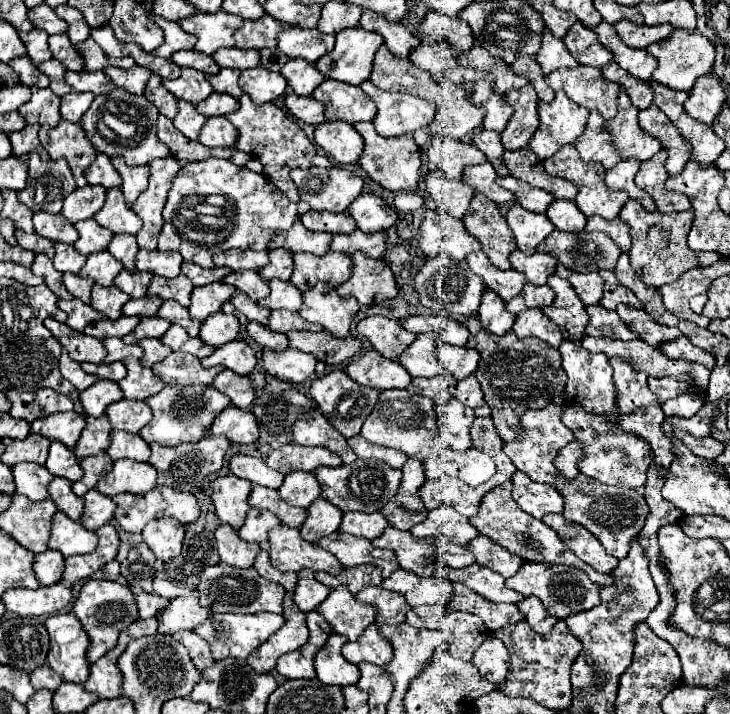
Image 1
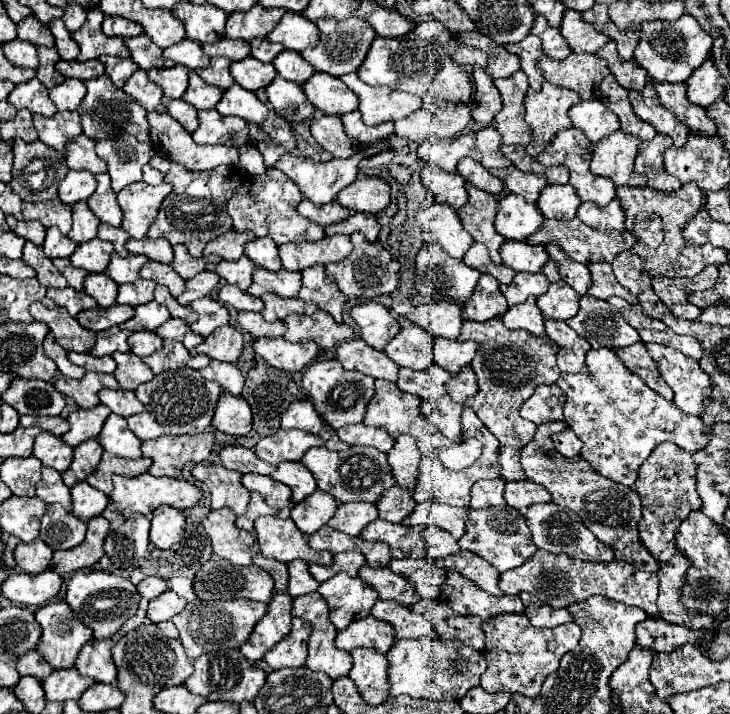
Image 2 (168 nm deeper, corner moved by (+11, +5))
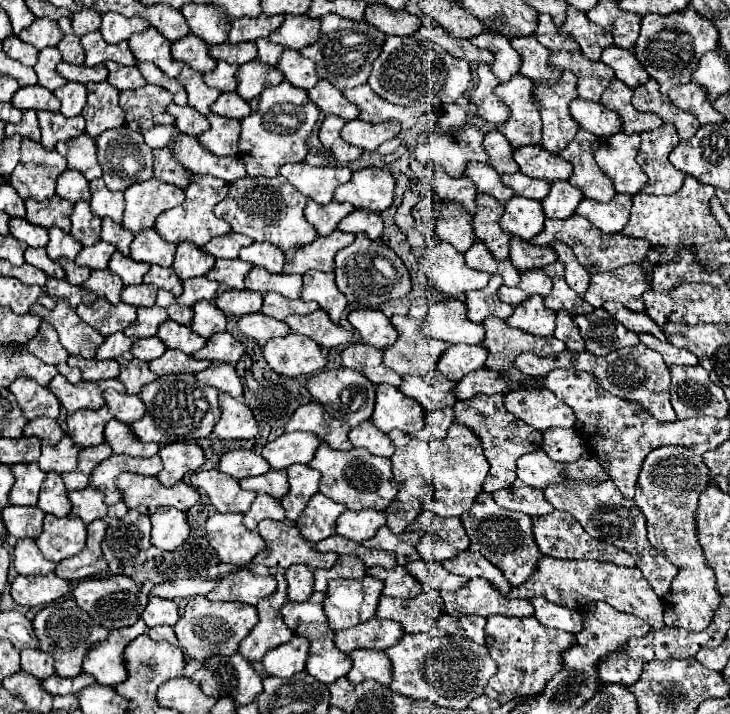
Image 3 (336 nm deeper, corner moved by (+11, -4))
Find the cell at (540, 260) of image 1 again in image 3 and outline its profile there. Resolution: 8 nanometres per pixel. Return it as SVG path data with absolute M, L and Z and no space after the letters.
M511 238L511 254L509 260L517 270L531 270L531 268L543 268L547 264L553 264L557 260L557 254L551 246L533 246L529 242Z

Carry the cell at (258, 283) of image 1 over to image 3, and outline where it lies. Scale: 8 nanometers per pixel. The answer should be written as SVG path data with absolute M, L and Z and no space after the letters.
M241 258L217 260L215 266L207 272L207 278L215 280L215 282L221 282L221 284L227 284L229 288L241 290L241 288L245 288L243 278L247 276L249 270L251 270L251 264L243 262Z

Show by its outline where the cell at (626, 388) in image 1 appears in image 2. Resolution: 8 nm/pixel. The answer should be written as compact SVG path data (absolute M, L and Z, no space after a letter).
M591 349L587 353L585 359L585 371L581 373L561 373L561 377L555 381L563 395L565 395L565 423L567 427L571 427L577 437L583 441L583 449L581 449L581 457L605 479L613 479L615 483L623 483L623 485L633 485L637 479L637 471L641 467L641 463L647 459L647 455L655 449L655 445L663 443L663 441L673 441L675 445L679 445L683 451L687 453L695 453L701 451L707 443L709 443L709 435L711 435L711 427L703 425L699 417L693 415L685 415L683 411L679 411L675 407L673 401L663 399L661 395L657 395L651 387L647 387L639 375L633 375L623 363L621 359L617 359L615 351L609 349Z

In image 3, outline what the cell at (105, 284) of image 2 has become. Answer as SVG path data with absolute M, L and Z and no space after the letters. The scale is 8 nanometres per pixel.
M93 270L89 280L85 280L83 284L85 290L93 290L97 296L105 296L111 304L119 304L121 302L121 278L113 276L113 272L105 270Z

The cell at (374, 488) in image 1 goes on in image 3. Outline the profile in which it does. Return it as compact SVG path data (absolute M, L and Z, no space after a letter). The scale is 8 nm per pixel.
M321 442L317 448L315 458L309 462L311 468L317 468L321 472L321 484L319 492L325 496L345 504L349 510L385 510L387 504L397 494L397 482L391 472L391 460L389 458L377 458L365 448L351 448L351 450L335 450Z

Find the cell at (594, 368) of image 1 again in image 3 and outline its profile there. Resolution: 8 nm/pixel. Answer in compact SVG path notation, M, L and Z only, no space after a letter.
M565 310L557 312L555 338L563 340L571 352L581 352L585 348L585 342L581 340L579 328L577 328L577 324L573 324L573 316L569 316Z

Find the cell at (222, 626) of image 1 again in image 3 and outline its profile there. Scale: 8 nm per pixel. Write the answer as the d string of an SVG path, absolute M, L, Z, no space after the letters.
M195 596L183 608L183 614L175 624L175 634L179 648L195 660L205 660L209 656L231 656L237 652L241 640L253 630L257 620L255 606L241 602L211 602L205 596Z

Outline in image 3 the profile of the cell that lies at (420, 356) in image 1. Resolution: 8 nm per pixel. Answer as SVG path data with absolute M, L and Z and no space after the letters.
M403 316L397 326L397 342L383 352L383 364L395 370L399 376L425 376L429 370L437 368L441 354L453 346L425 336L425 332L421 332L421 324L423 320Z

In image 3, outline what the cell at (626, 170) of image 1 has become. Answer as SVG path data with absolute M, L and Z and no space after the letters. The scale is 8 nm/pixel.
M617 132L609 138L601 138L601 148L595 154L595 162L613 180L617 192L633 196L645 186L647 174L635 160L637 152L639 134Z

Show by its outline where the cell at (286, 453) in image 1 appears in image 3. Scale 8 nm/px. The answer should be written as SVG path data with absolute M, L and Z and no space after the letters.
M309 432L283 434L263 446L261 454L271 464L271 468L281 470L291 464L309 464L319 448L319 442L321 440Z

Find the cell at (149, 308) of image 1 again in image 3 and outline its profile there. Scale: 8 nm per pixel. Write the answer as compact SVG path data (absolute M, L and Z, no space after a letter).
M131 284L123 288L121 300L125 304L131 306L153 306L155 304L155 296L157 296L157 286L155 284Z

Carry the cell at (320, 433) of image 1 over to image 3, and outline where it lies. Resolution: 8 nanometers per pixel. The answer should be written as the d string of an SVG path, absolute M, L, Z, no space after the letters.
M319 402L303 404L293 412L291 420L287 422L287 432L295 432L295 430L313 432L335 450L353 448L353 444L347 438L349 428L345 428L345 424L325 414L325 408Z

